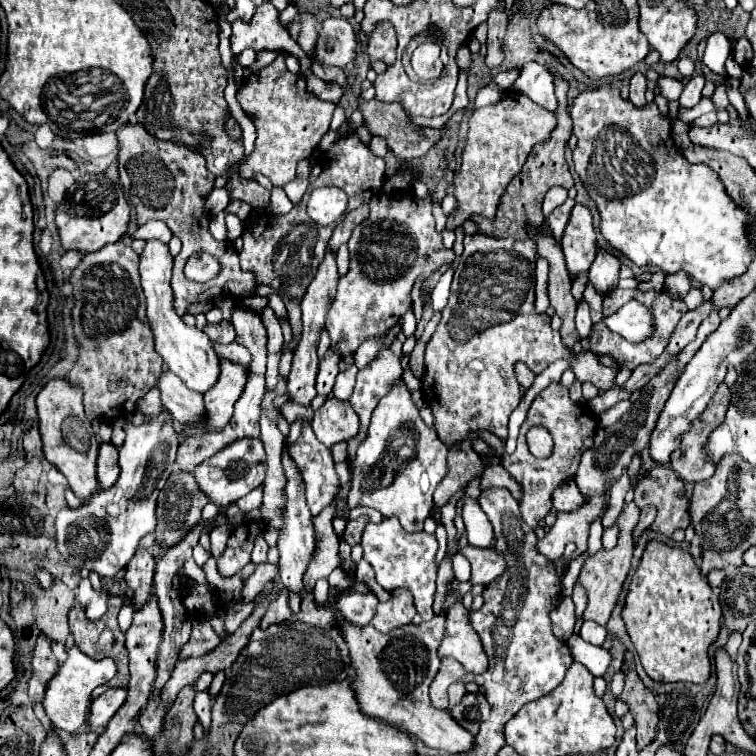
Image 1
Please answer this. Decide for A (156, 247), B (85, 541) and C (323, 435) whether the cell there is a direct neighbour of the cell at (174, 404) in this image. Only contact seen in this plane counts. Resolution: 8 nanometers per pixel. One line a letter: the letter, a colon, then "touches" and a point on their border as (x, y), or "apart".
A: touches (182, 381)
B: touches (170, 414)
C: apart

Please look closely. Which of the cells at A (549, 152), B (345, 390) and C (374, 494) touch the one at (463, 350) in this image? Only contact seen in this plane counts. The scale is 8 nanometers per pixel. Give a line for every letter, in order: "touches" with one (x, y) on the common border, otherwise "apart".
A: touches (502, 237)
B: apart
C: touches (439, 438)

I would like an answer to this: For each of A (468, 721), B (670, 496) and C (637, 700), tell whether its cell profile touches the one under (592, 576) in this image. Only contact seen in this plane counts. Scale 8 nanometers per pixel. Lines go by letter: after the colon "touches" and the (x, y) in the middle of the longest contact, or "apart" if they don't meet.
A: apart
B: touches (636, 504)
C: apart

